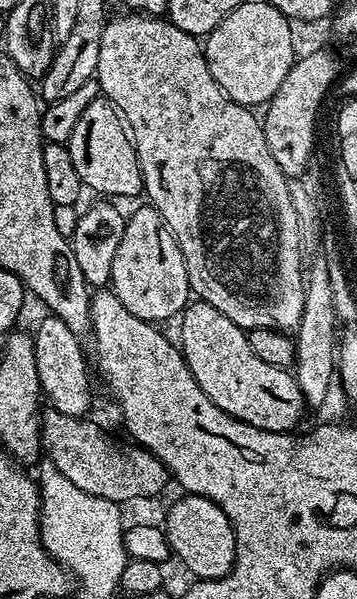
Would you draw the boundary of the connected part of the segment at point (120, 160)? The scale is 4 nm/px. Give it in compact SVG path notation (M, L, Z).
M99 98L88 102L84 114L80 114L80 122L76 122L76 130L72 130L68 147L76 165L76 174L80 174L89 191L91 188L99 192L97 195L102 198L143 195L142 171L134 142L112 101Z

